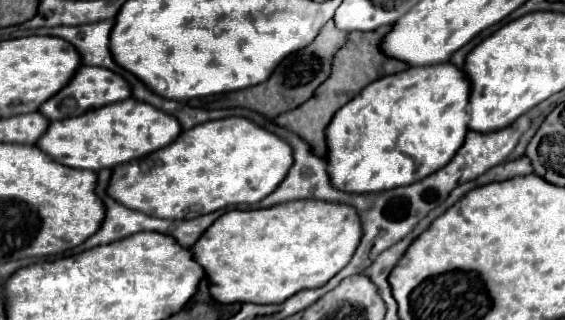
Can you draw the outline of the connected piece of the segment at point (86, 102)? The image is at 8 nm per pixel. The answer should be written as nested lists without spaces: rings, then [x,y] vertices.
[[[82,66],[64,90],[60,90],[56,96],[52,96],[48,102],[42,104],[40,112],[46,112],[46,116],[50,116],[50,120],[60,120],[60,118],[82,114],[92,108],[100,108],[100,106],[108,106],[108,104],[126,100],[126,98],[130,98],[130,94],[132,94],[130,84],[120,74],[116,74],[108,68]]]

